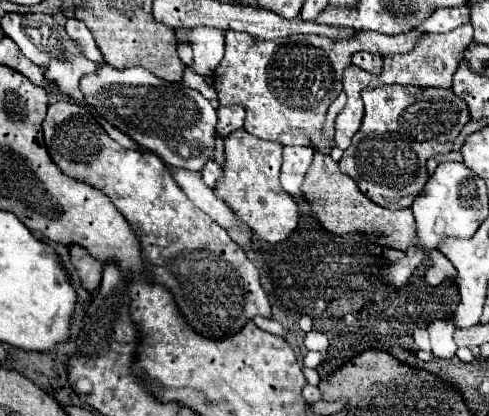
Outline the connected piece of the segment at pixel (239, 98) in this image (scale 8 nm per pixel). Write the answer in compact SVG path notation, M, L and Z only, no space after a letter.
M224 32L226 52L214 70L214 88L220 106L242 106L246 110L244 130L262 140L274 140L282 146L334 148L334 140L326 138L326 110L342 92L342 72L350 66L350 56L358 50L374 54L410 52L422 32L386 36L378 32L360 32L348 40L330 40L322 36L290 36L276 40L256 40L246 32Z

